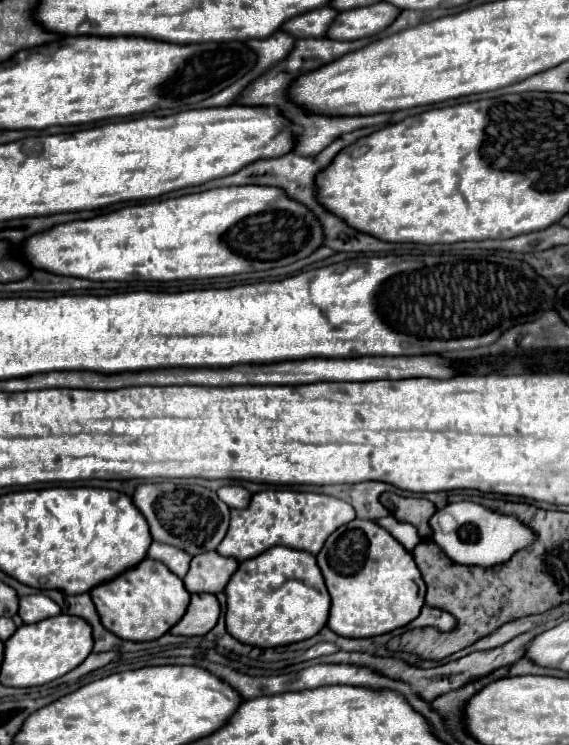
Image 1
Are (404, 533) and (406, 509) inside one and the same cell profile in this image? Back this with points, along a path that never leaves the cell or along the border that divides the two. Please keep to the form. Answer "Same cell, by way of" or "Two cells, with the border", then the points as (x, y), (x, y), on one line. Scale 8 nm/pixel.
Two cells, with the border (390, 515), (400, 522), (414, 526), (421, 541)

